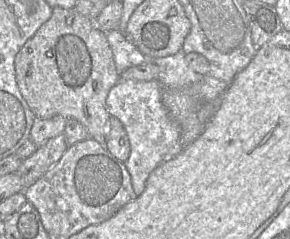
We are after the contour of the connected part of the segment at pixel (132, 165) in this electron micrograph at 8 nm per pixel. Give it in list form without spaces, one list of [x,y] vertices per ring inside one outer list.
[[[119,80],[109,91],[105,108],[123,124],[130,142],[130,155],[124,164],[130,173],[136,196],[142,194],[151,172],[163,161],[177,155],[184,147],[178,123],[162,101],[165,89],[158,80]]]

